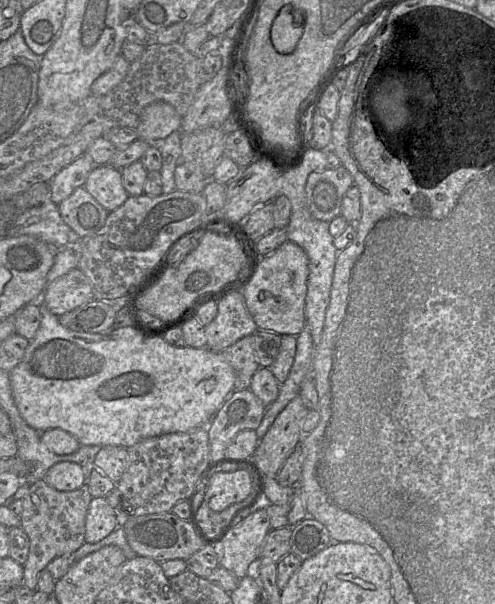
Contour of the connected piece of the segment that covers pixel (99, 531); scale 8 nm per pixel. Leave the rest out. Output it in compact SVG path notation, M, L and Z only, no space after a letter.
M93 498L86 516L85 542L99 542L118 527L116 514L107 499Z

